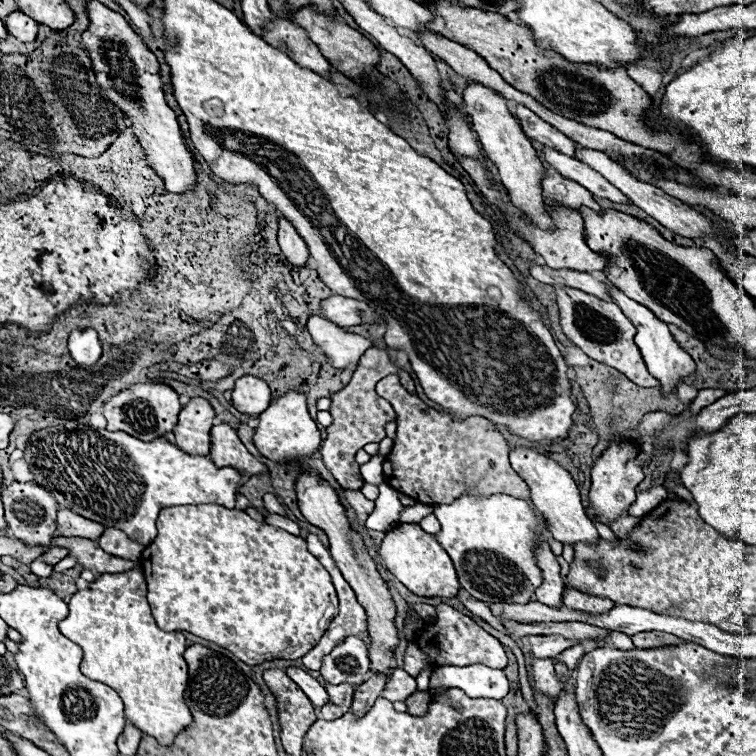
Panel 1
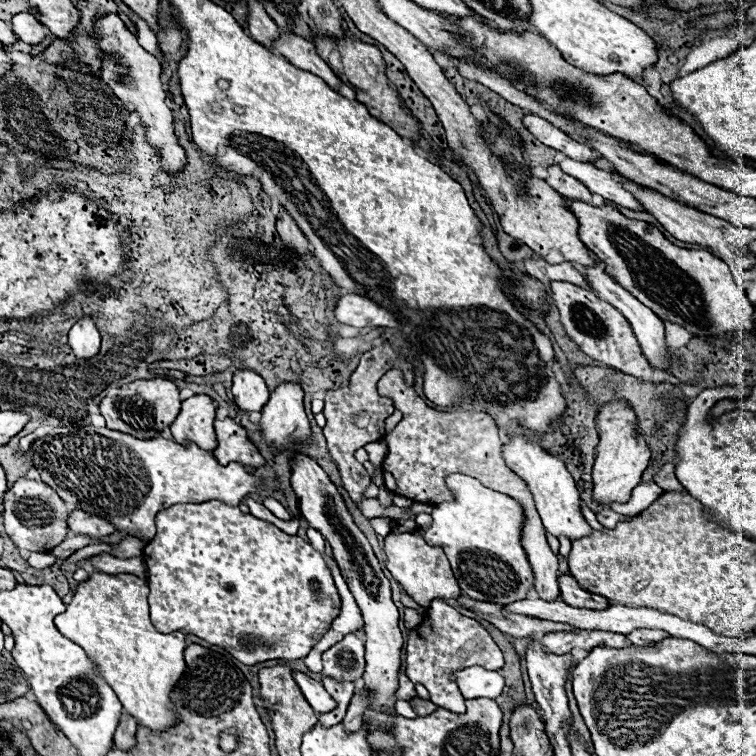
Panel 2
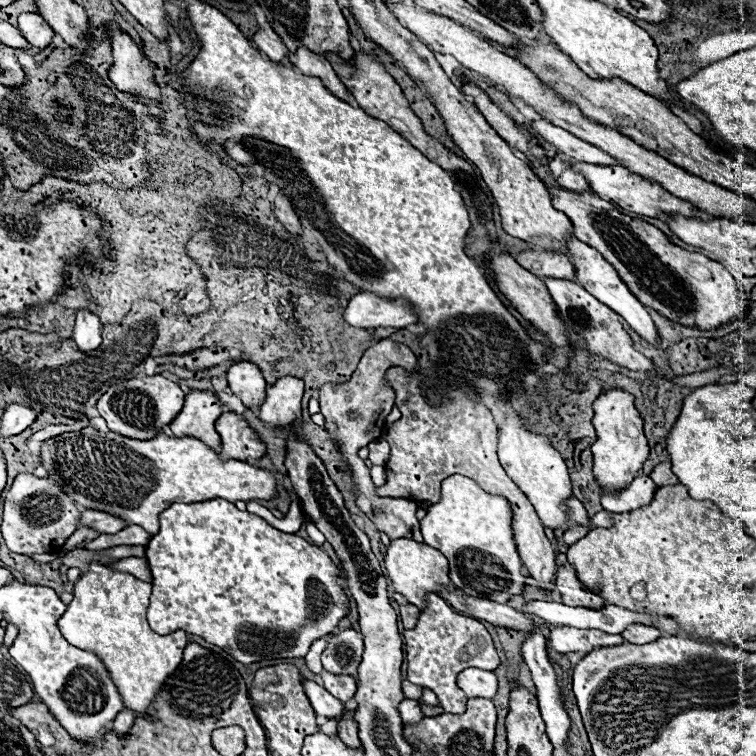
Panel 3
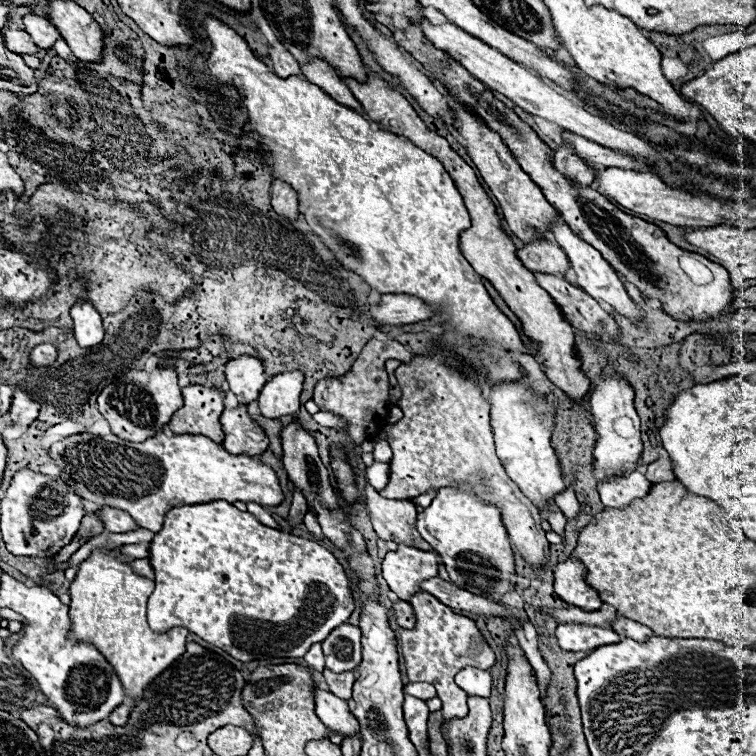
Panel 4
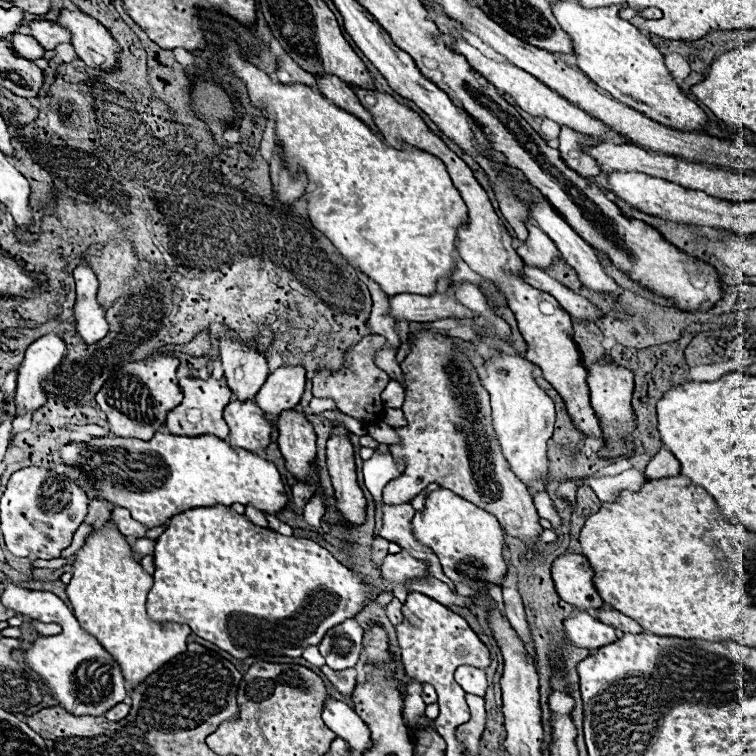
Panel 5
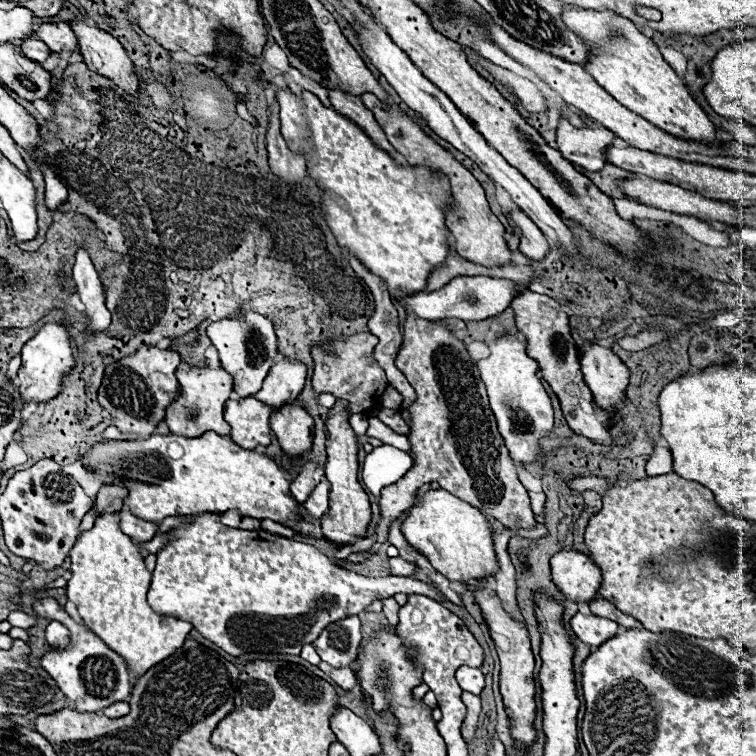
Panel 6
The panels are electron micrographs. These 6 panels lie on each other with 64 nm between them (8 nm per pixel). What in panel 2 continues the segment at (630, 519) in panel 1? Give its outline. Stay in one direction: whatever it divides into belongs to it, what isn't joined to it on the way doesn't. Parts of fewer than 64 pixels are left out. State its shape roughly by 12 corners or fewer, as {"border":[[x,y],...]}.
{"border":[[604,508],[597,514],[598,521],[608,529],[626,521],[627,516]]}

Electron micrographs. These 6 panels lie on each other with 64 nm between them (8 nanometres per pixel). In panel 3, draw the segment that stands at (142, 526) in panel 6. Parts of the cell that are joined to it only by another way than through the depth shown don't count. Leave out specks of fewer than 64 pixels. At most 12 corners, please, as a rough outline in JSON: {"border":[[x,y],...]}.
{"border":[[82,510],[78,526],[100,534],[116,534],[122,520],[106,512]]}

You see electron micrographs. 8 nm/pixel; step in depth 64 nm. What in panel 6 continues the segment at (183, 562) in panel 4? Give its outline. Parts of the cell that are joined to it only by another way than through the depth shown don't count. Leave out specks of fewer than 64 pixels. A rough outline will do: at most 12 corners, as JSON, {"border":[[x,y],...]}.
{"border":[[188,516],[148,604],[232,656],[298,656],[416,578]]}

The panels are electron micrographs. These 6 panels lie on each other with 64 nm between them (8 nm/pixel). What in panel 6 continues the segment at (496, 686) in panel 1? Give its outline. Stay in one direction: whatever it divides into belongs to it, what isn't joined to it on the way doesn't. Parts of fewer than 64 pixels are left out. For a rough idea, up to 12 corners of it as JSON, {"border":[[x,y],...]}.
{"border":[[460,666],[456,680],[464,692],[480,694],[484,674],[480,668]]}

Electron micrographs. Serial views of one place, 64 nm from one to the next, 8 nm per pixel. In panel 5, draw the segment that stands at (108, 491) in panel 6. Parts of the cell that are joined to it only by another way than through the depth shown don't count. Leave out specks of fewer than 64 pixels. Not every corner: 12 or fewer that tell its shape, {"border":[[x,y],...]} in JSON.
{"border":[[92,500],[84,522],[92,528],[102,528],[110,508],[106,500]]}

